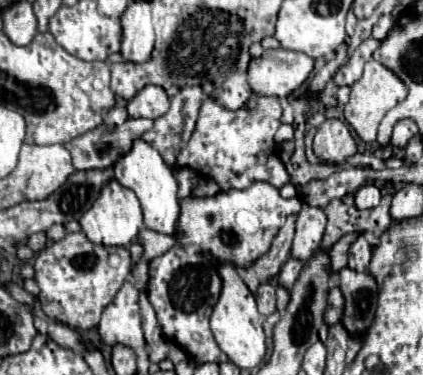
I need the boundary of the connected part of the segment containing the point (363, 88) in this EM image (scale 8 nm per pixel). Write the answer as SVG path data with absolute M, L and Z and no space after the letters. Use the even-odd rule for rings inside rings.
M371 59L365 63L363 77L351 85L351 97L349 103L345 105L347 124L355 129L355 133L365 143L372 143L377 139L377 127L385 117L385 113L393 109L399 101L403 101L405 95L407 95L407 87L401 83L401 79L397 79L397 75L393 75L385 65Z

